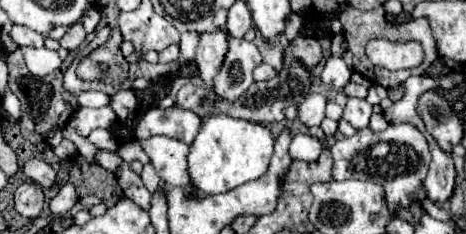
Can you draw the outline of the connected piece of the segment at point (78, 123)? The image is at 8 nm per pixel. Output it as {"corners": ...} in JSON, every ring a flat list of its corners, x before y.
{"corners":[[111,106,103,108,77,108,75,114,71,116,71,126,81,134,89,136,91,130,95,128,109,128,117,120,115,110]]}

